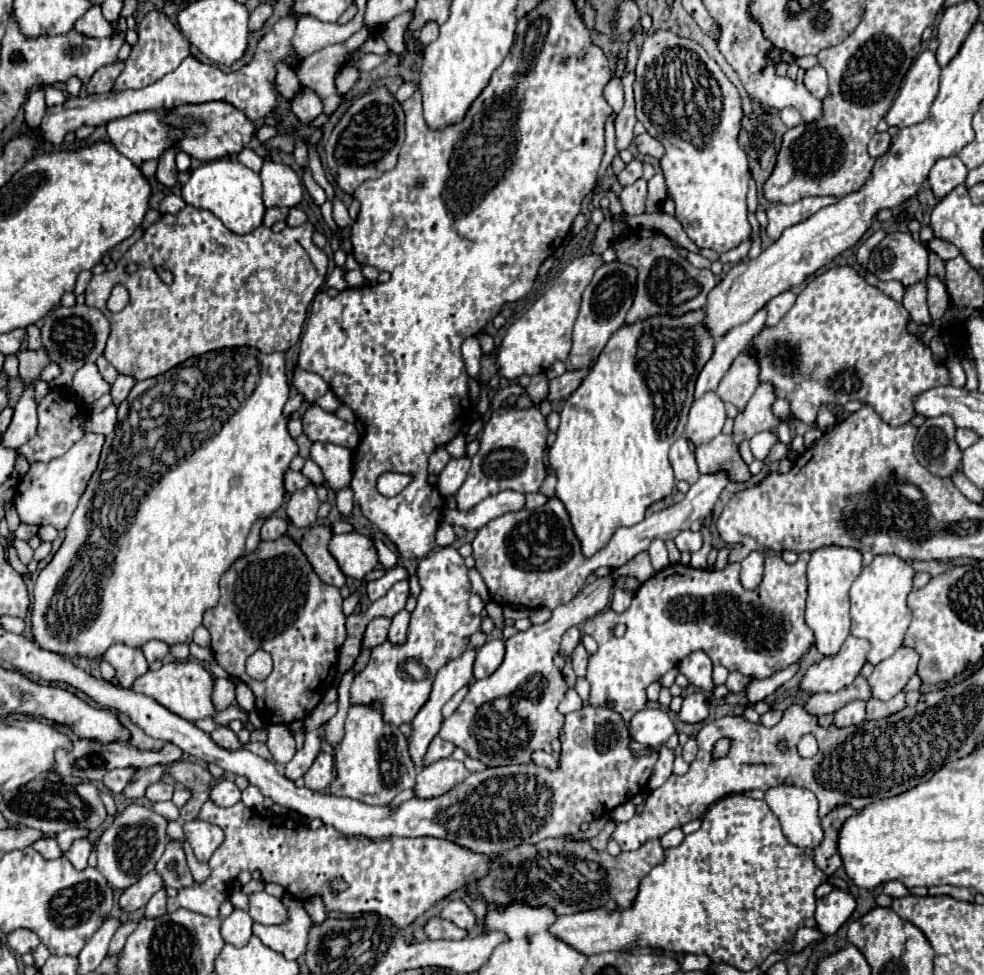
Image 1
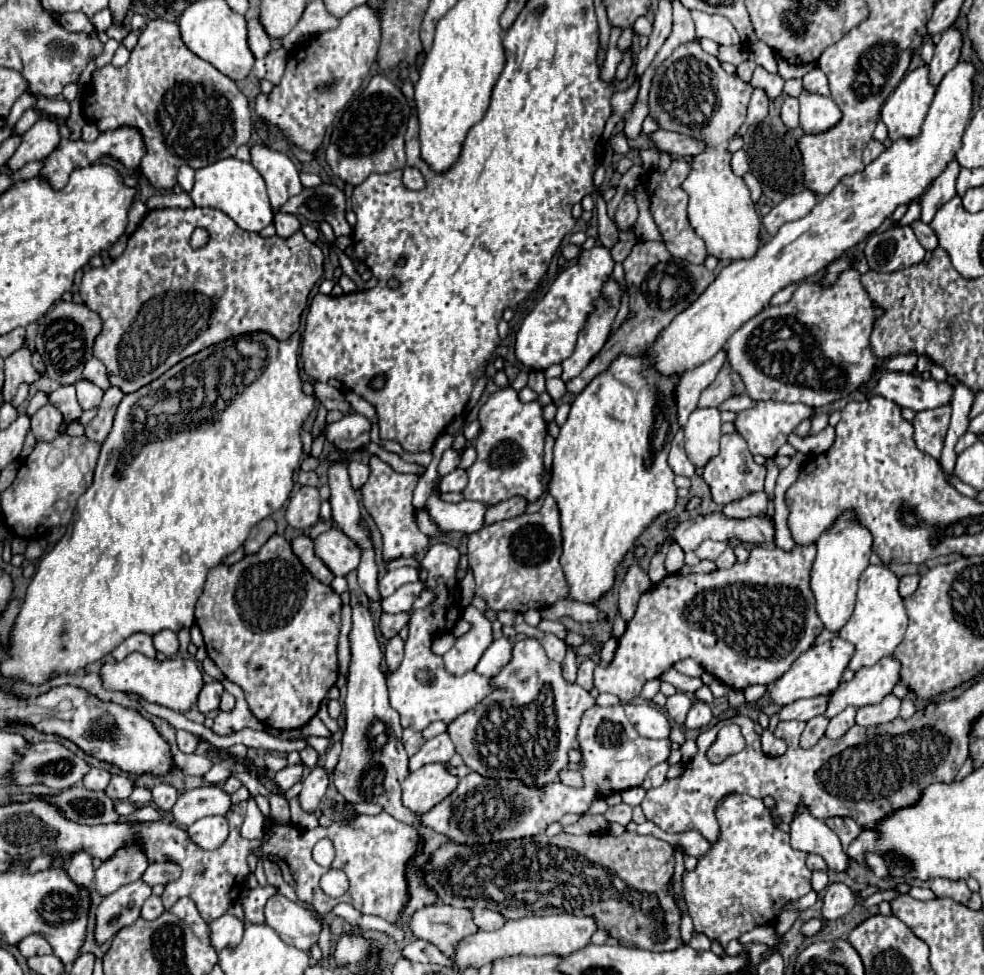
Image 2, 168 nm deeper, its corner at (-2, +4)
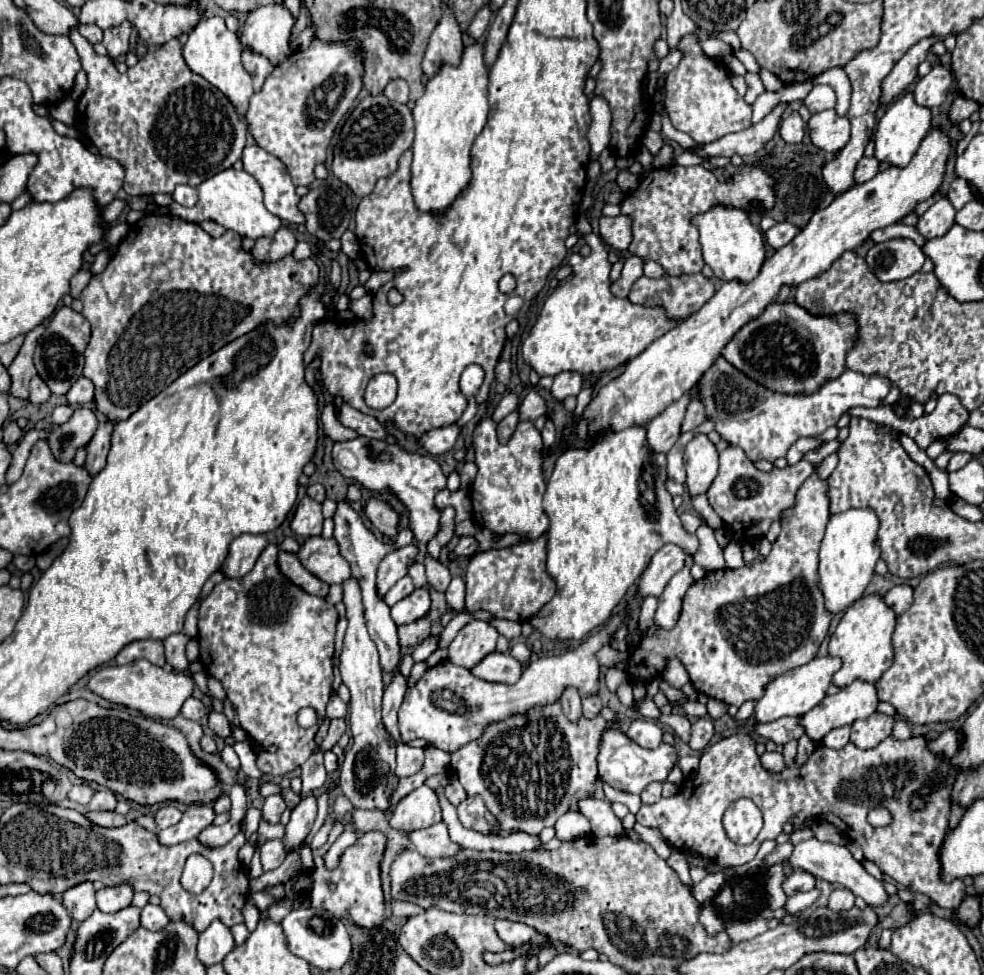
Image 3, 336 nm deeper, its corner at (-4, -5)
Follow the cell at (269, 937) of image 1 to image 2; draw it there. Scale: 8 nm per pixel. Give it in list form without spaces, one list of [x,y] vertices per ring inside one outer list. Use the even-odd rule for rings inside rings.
[[[265,885],[265,887],[253,889],[245,899],[241,899],[247,921],[251,921],[251,923],[263,921],[263,907],[269,897],[271,897],[271,885]]]

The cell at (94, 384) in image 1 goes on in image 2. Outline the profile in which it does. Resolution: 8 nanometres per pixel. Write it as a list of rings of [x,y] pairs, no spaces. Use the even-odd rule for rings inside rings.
[[[85,379],[77,381],[75,387],[77,387],[77,399],[79,399],[79,405],[83,407],[83,411],[87,411],[87,409],[95,409],[95,407],[101,403],[103,389],[95,387],[93,383],[87,383]]]

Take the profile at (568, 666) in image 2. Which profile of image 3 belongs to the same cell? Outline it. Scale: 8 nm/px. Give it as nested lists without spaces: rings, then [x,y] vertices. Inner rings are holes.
[[[565,688],[563,696],[561,696],[561,706],[569,720],[575,722],[581,716],[581,696],[579,696],[577,688]]]

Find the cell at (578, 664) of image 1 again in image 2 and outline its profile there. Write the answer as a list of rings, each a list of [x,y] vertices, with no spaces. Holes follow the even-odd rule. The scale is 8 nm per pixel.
[[[587,657],[587,659],[581,663],[579,673],[577,673],[577,685],[581,685],[581,687],[587,689],[587,691],[591,691],[591,687],[593,687],[593,667],[595,667],[593,659]]]

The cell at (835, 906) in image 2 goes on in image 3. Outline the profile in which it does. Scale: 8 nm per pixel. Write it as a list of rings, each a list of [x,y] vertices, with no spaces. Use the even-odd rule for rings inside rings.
[[[835,888],[829,894],[829,908],[833,912],[847,912],[849,908],[853,908],[853,902],[855,902],[855,896],[847,888]]]

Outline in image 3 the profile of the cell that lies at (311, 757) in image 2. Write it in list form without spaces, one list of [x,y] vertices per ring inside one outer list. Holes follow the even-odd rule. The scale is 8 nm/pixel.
[[[321,752],[311,754],[309,760],[305,764],[301,764],[301,780],[303,780],[303,792],[300,794],[302,797],[325,786],[327,770],[323,766],[323,754]]]

